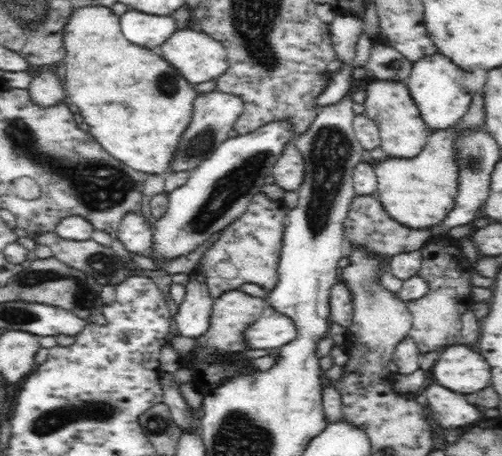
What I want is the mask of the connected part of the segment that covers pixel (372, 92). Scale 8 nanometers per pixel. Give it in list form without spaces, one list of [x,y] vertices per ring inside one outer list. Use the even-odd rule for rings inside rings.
[[[373,78],[365,87],[365,95],[363,105],[365,111],[363,114],[372,119],[379,128],[381,147],[385,151],[386,157],[412,158],[420,153],[420,149],[427,143],[432,130],[426,125],[425,120],[421,118],[421,112],[417,109],[417,104],[413,101],[409,91],[408,82],[405,80],[389,80]]]

